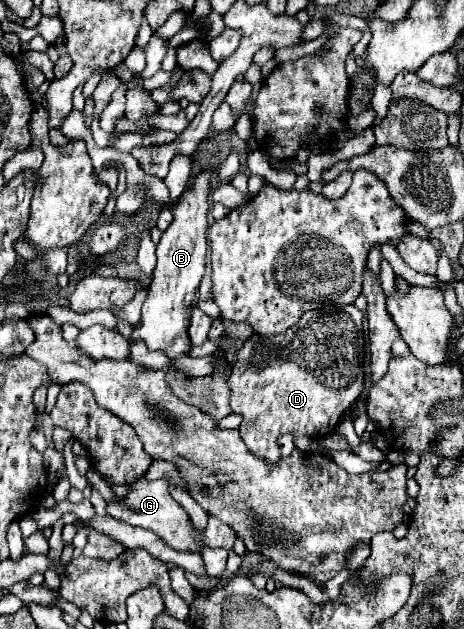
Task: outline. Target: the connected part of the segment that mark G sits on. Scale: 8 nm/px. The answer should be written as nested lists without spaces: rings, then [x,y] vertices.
[[[138,478],[126,496],[114,496],[106,500],[106,516],[112,516],[116,520],[128,522],[130,526],[152,530],[156,536],[160,536],[168,546],[174,550],[188,550],[188,552],[200,552],[204,548],[202,532],[196,532],[186,510],[168,494],[166,480],[154,480],[146,482],[144,478]]]

